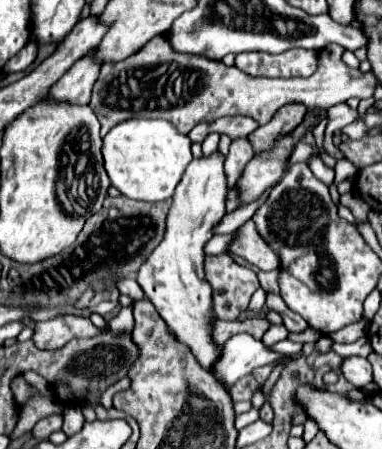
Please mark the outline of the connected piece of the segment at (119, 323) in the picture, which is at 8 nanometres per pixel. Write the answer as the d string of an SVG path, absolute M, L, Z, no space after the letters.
M123 307L111 321L109 333L131 333L133 331L133 307Z

